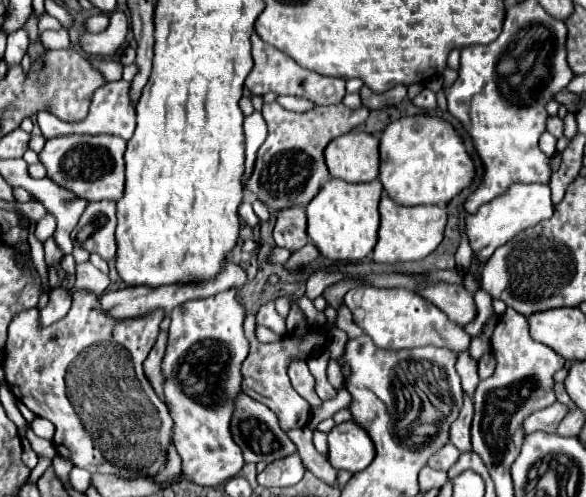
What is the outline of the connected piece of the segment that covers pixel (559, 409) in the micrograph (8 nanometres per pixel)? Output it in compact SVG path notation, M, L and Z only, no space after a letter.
M553 403L551 407L539 409L533 415L529 415L523 421L523 431L525 433L533 433L533 431L547 431L547 433L555 433L557 425L561 423L561 419L565 417L567 407L563 403Z

